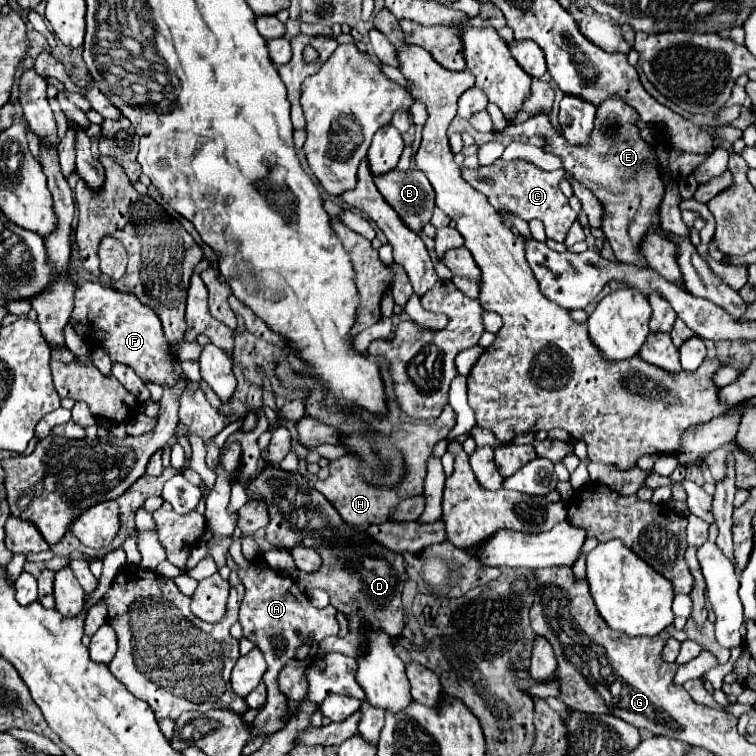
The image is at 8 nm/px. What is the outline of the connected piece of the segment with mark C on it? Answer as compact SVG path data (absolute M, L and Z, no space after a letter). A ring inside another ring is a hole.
M496 159L496 163L492 163L490 169L482 171L482 181L478 181L478 191L488 197L494 209L504 207L514 215L522 217L524 221L540 219L550 239L564 241L570 225L576 221L576 213L570 209L568 199L560 191L560 181L564 179L564 175L566 171L562 167L556 171L544 171L526 159L514 159L514 161ZM486 179L490 179L492 183L486 183Z

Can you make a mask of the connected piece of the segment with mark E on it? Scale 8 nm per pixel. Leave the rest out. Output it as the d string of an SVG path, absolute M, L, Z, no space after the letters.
M608 97L606 101L602 101L602 105L598 105L594 129L586 145L570 145L564 133L556 131L546 115L530 117L526 123L508 125L506 129L492 133L510 139L516 139L520 135L542 137L544 149L558 155L564 163L564 169L598 197L604 211L600 229L612 245L616 259L646 267L646 261L636 253L636 247L658 215L658 207L664 197L664 181L658 155L654 147L640 137L636 121L638 113L634 113L630 105L626 105L620 97Z

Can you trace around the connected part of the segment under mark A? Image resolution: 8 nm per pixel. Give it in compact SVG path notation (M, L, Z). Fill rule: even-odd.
M254 563L252 569L246 573L238 569L238 575L246 587L246 595L240 605L240 625L244 637L250 639L264 653L268 663L268 669L264 673L264 683L268 687L268 701L266 707L254 719L254 725L266 733L272 733L274 729L280 727L282 717L286 717L286 695L282 695L276 685L280 669L286 665L286 661L294 659L294 651L306 635L314 635L316 639L338 635L336 609L332 605L316 609L314 605L310 605L306 593L300 591L298 585L294 585L292 577L272 571L266 563Z

